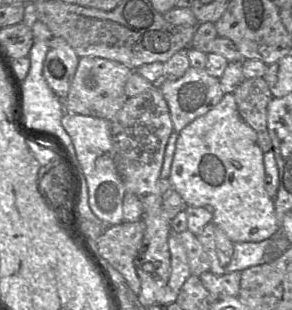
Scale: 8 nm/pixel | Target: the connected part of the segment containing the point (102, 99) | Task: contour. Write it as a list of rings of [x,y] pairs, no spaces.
[[[98,57],[80,58],[68,94],[62,100],[64,112],[111,120],[128,99],[125,84],[131,72],[119,62]]]

